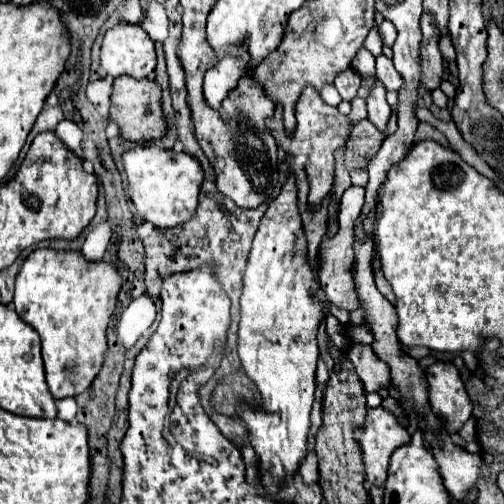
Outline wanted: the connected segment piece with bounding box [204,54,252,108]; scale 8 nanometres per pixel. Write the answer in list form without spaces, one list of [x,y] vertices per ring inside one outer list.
[[[224,54],[214,68],[206,72],[204,78],[204,98],[212,108],[220,108],[220,102],[228,96],[228,90],[234,88],[244,74],[246,68],[252,64],[244,64],[240,58]]]

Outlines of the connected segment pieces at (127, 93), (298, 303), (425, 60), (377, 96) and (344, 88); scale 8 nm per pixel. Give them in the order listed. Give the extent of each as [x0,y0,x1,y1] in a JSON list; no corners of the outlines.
[[110,76,168,142],[238,174,350,492],[420,12,442,92],[366,80,392,132],[334,66,360,100]]

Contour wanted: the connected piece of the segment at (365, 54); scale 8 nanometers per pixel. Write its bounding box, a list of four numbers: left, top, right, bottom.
[352,48,376,76]

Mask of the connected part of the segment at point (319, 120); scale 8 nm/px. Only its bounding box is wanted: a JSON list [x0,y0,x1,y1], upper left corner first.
[268,86,348,208]

